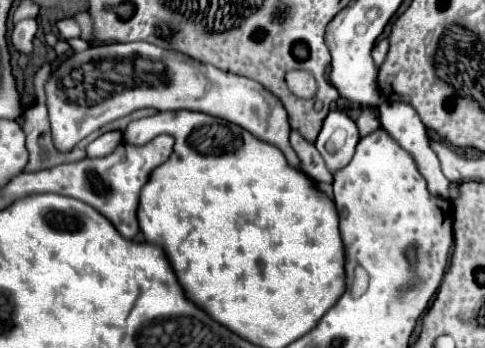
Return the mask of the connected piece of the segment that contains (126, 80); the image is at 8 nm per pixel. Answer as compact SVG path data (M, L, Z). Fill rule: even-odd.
M145 41L139 43L109 43L91 45L67 57L45 83L49 121L53 141L59 151L71 151L81 139L99 127L129 115L131 111L153 107L157 111L203 111L213 117L231 121L263 139L277 145L293 167L299 159L289 145L289 121L281 101L253 79L221 71L209 63L195 61L183 53L163 49ZM93 89L117 89L105 99L97 101Z

